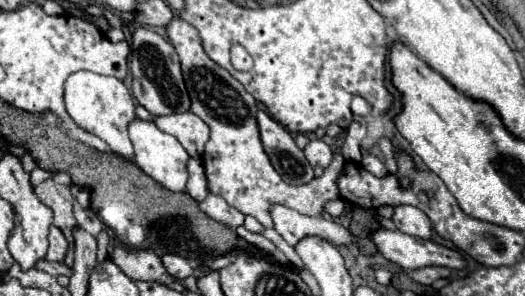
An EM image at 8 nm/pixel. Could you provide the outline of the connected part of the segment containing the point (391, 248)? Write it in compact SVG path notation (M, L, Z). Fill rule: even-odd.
M380 227L372 231L370 239L374 241L382 257L400 265L406 271L414 271L428 265L442 265L450 269L462 269L466 265L464 257L458 251L438 245L434 241L424 241L406 235L402 231L388 231Z

